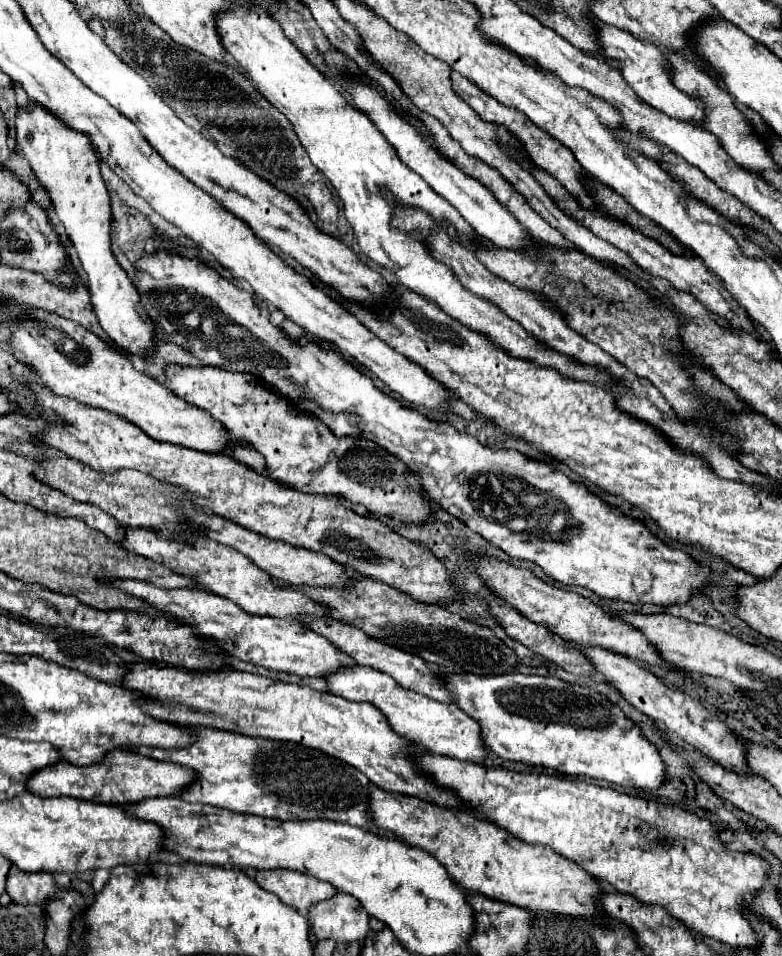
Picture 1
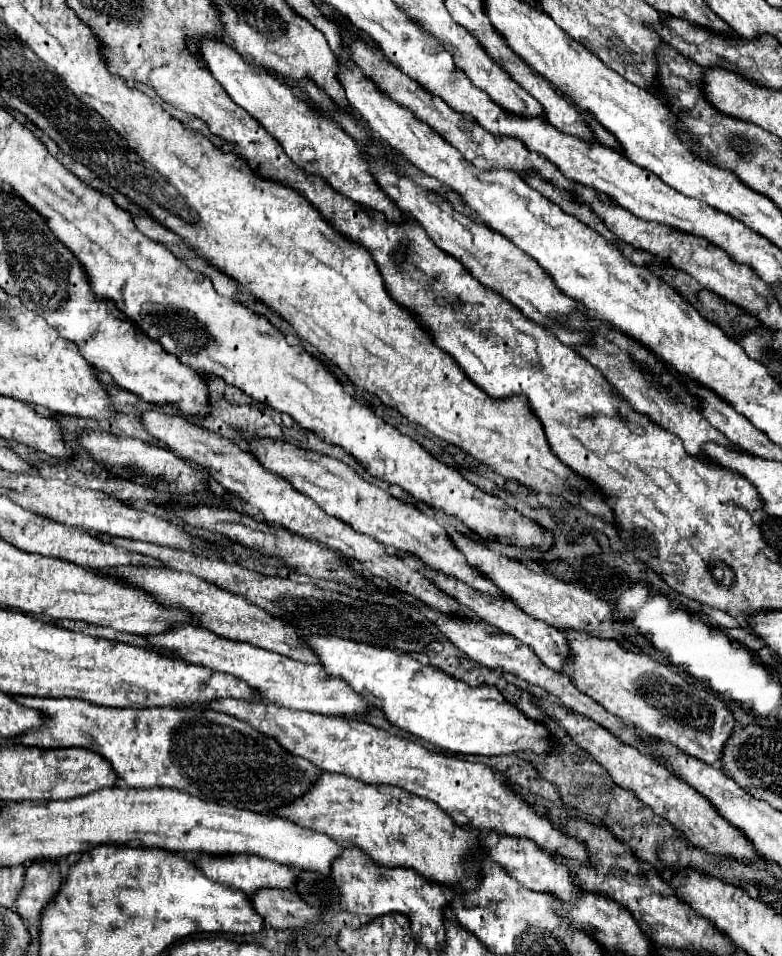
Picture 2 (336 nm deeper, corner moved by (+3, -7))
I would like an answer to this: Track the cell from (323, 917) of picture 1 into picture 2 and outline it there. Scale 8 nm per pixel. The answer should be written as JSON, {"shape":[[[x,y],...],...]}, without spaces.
{"shape":[[[261,889],[261,893],[253,893],[251,901],[257,913],[263,917],[263,923],[267,923],[273,929],[295,929],[317,921],[315,911],[297,893],[289,889]]]}

